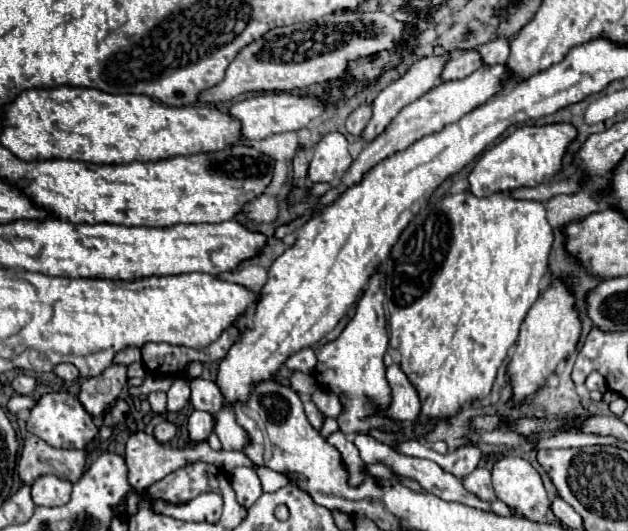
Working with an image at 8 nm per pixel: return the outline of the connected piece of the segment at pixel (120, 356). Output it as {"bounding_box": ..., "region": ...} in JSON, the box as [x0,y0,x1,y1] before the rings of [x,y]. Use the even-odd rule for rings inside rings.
{"bounding_box":[113,348,141,365],"region":[[[127,348],[116,354],[113,364],[129,365],[137,361],[141,361],[140,348]]]}

